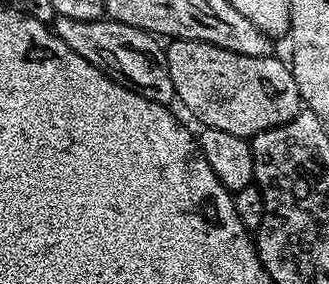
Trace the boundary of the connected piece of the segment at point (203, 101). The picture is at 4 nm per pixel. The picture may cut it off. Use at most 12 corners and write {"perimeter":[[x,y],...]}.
{"perimeter":[[169,40],[181,101],[205,129],[254,138],[302,111],[279,56]]}

